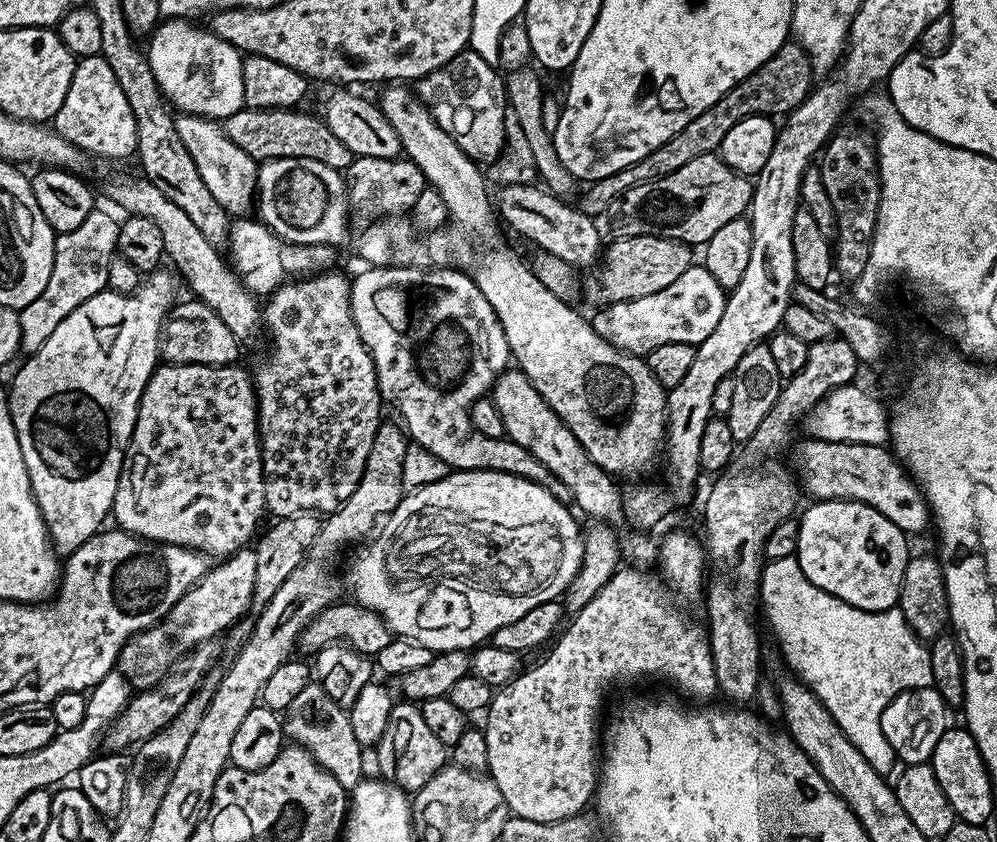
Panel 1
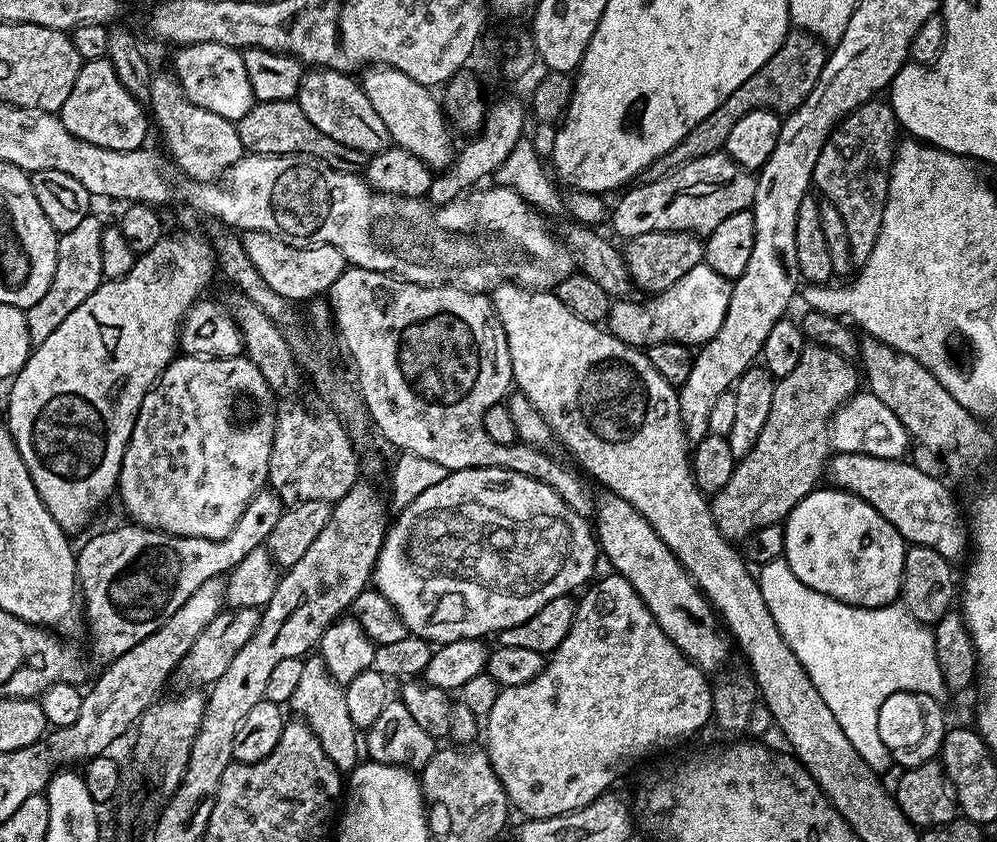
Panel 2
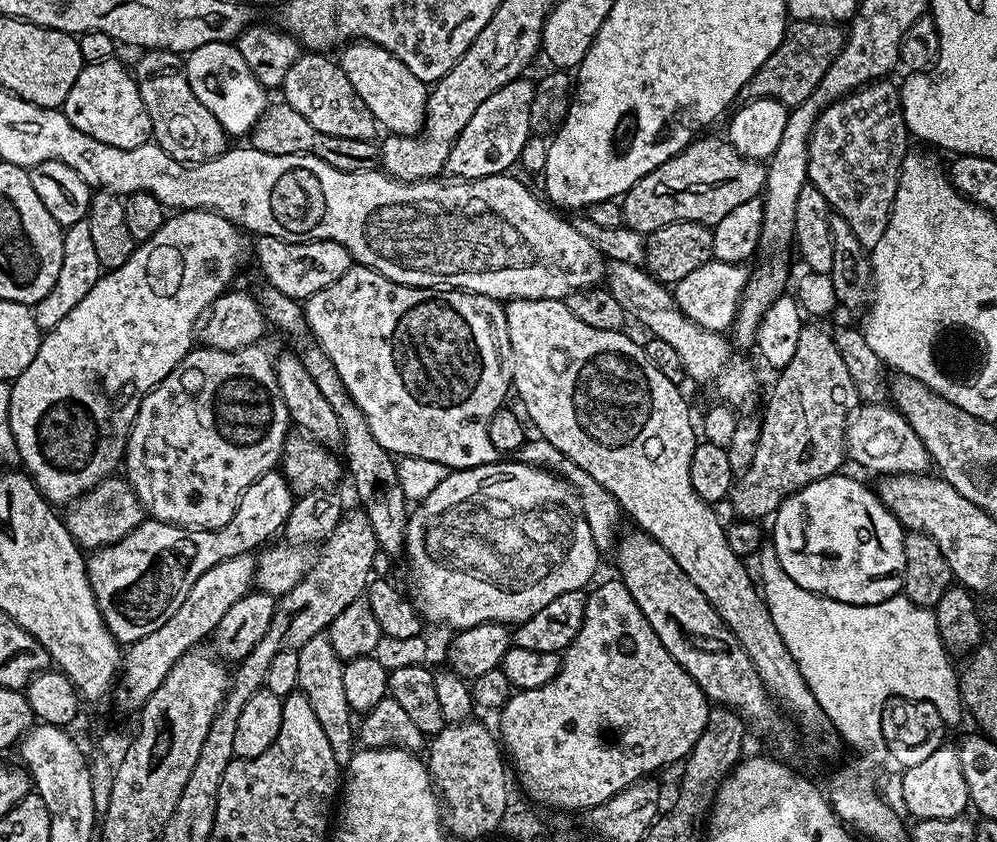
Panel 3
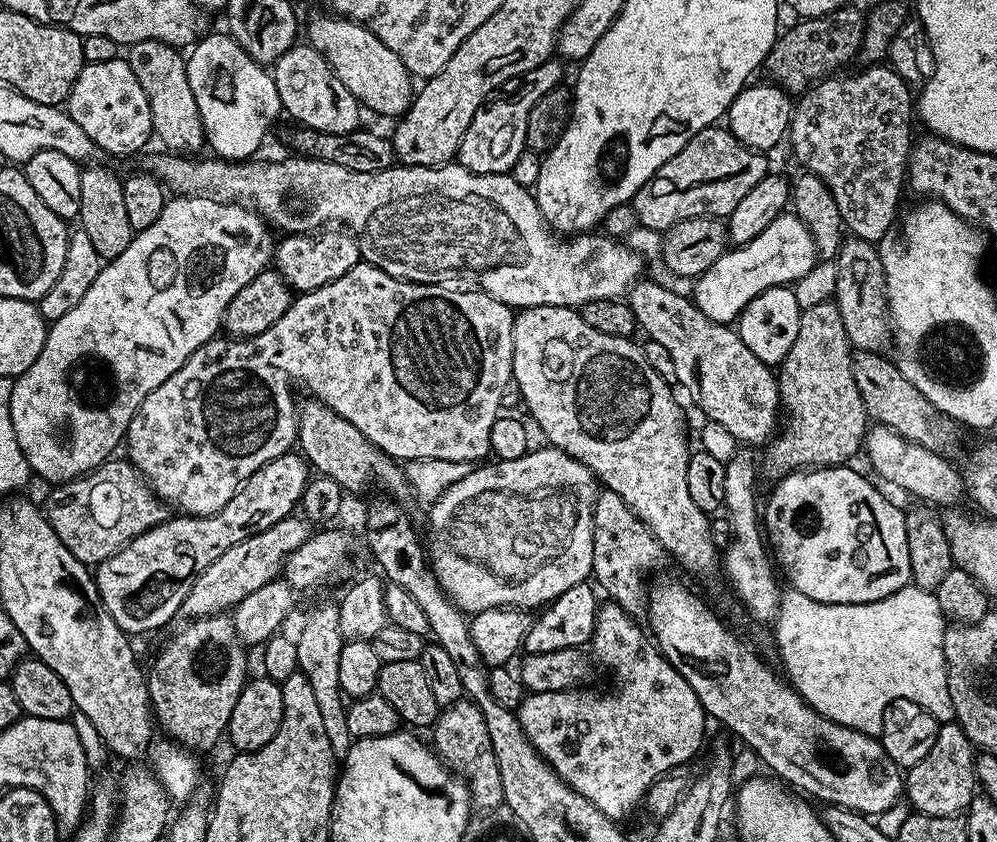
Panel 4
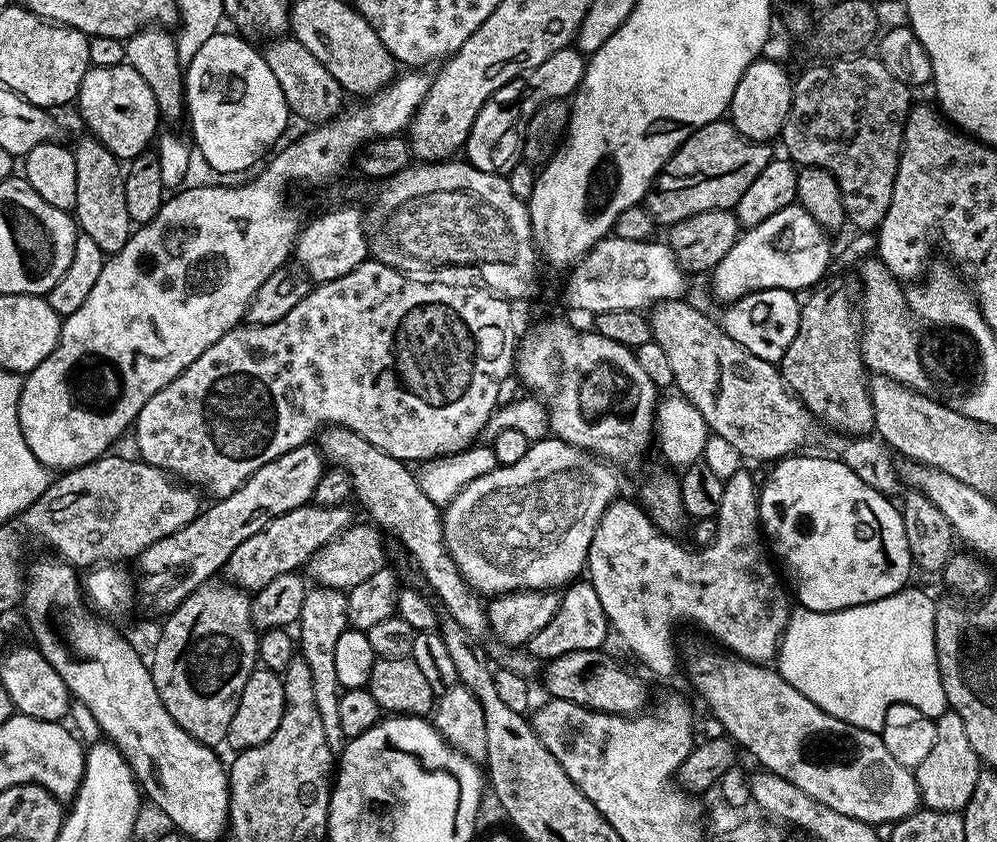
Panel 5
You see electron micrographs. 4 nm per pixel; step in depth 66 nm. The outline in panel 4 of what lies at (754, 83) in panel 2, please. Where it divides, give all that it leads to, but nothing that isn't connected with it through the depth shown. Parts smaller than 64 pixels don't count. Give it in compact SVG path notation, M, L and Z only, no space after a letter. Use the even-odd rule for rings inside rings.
M845 6L834 10L825 16L810 16L797 19L793 28L785 27L776 37L776 43L768 49L768 57L762 62L763 71L768 71L771 83L777 84L789 94L803 94L818 80L825 79L829 74L835 73L843 64L851 62L859 53L860 46L864 41L865 13L856 8Z

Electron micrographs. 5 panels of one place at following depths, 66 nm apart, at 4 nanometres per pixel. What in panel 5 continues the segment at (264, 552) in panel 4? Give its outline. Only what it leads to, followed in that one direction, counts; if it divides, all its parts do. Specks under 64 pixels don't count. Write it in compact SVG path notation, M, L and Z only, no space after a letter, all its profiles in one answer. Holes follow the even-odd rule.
M309 502L302 508L295 508L274 518L265 528L258 530L258 534L246 538L246 542L242 542L234 554L230 554L226 565L227 579L238 588L259 590L282 574L303 569L313 554L337 539L353 523L350 509L348 506L322 508L315 502Z

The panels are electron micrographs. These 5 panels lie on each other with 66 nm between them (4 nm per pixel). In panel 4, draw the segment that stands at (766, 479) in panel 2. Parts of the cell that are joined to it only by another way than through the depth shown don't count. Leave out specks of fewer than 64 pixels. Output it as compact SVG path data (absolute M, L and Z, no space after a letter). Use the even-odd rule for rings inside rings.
M824 300L818 306L810 306L801 311L798 338L794 338L794 346L790 346L786 358L778 365L780 407L786 415L774 439L763 449L763 452L765 451L764 456L762 452L763 475L765 472L766 475L772 476L771 478L779 478L789 476L791 472L811 468L844 466L851 461L848 459L855 452L861 451L864 435L870 427L870 417L864 409L862 394L858 394L858 386L854 386L853 355L854 349L848 342L846 326L842 326L842 314L835 302Z

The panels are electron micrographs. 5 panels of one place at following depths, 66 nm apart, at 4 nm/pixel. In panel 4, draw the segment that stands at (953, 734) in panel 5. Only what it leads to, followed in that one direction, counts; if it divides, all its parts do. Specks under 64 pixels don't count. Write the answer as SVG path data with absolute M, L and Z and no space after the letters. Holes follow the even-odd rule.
M955 722L940 724L938 734L934 738L934 746L930 746L930 754L922 758L914 767L907 769L904 776L904 796L913 805L915 811L931 816L958 816L972 804L972 797L977 795L976 766L974 763L974 745L966 738L966 734Z

